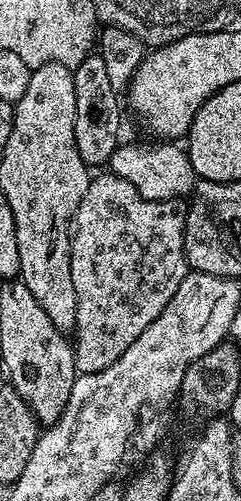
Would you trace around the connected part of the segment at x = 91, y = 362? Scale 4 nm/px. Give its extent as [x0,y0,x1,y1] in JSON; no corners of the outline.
[71,171,189,375]

